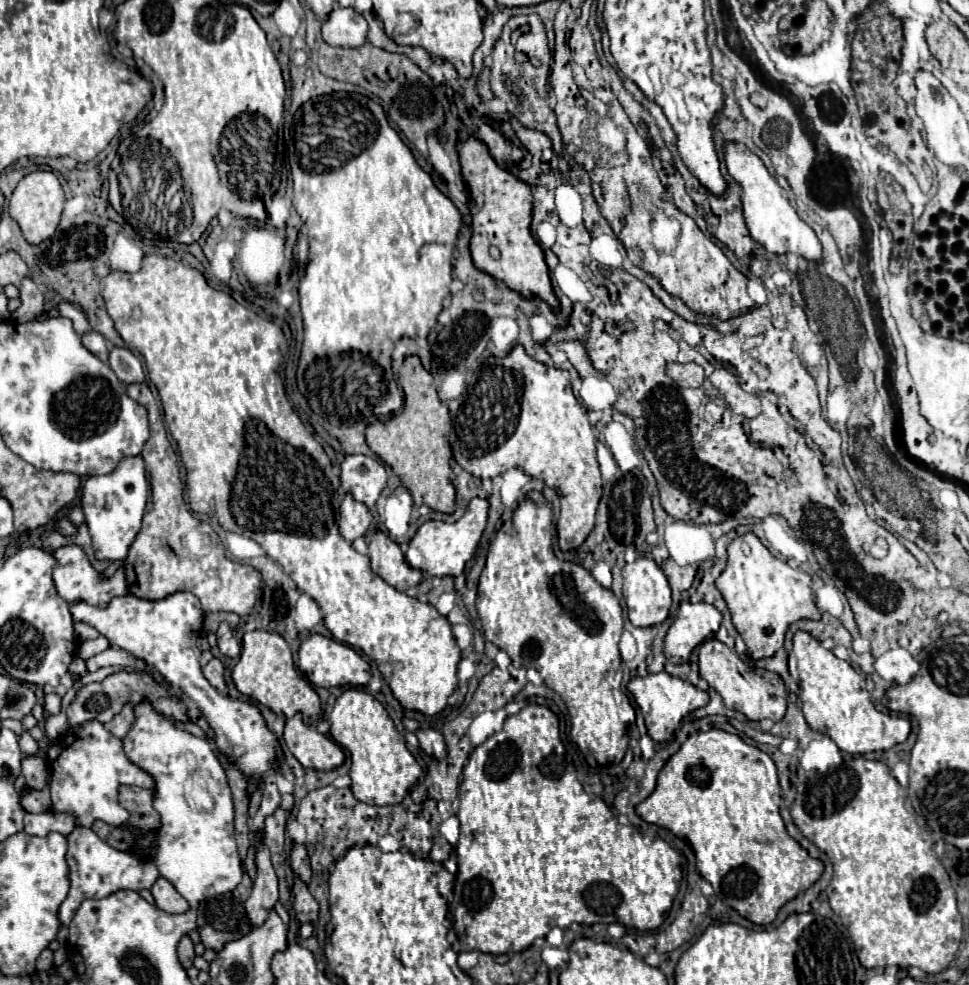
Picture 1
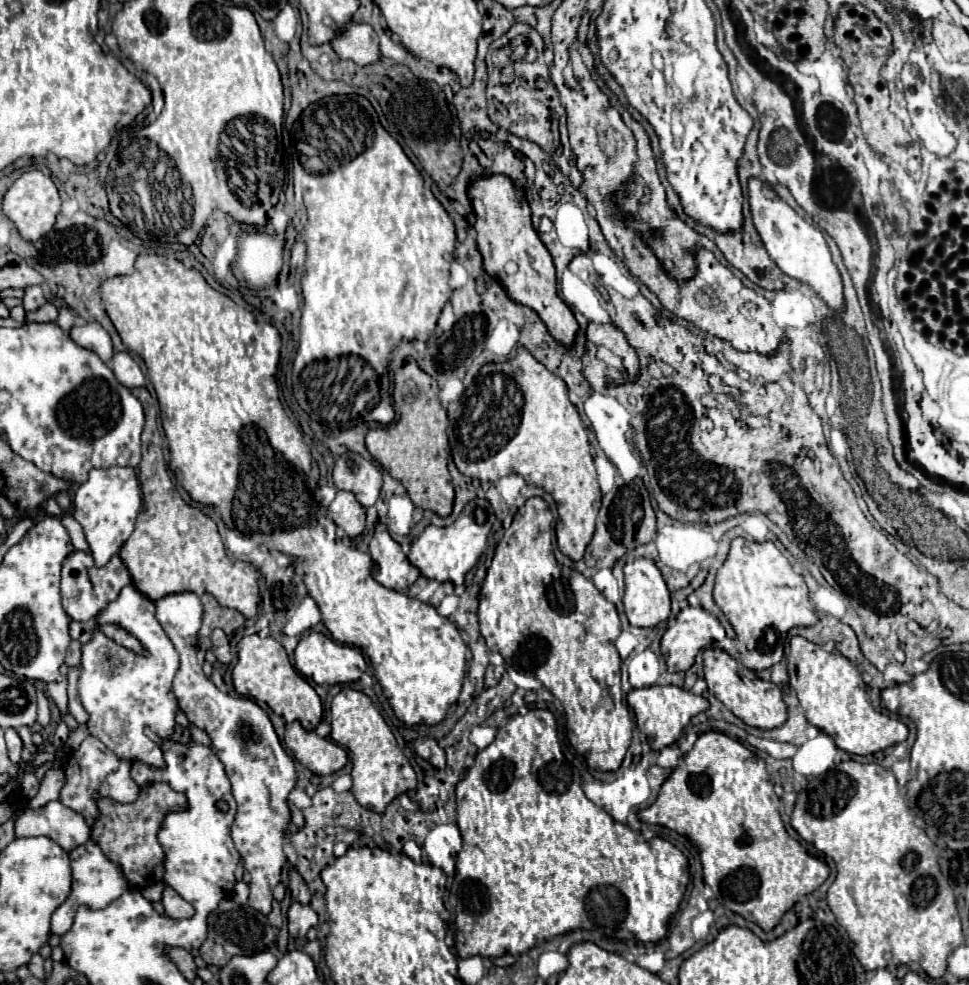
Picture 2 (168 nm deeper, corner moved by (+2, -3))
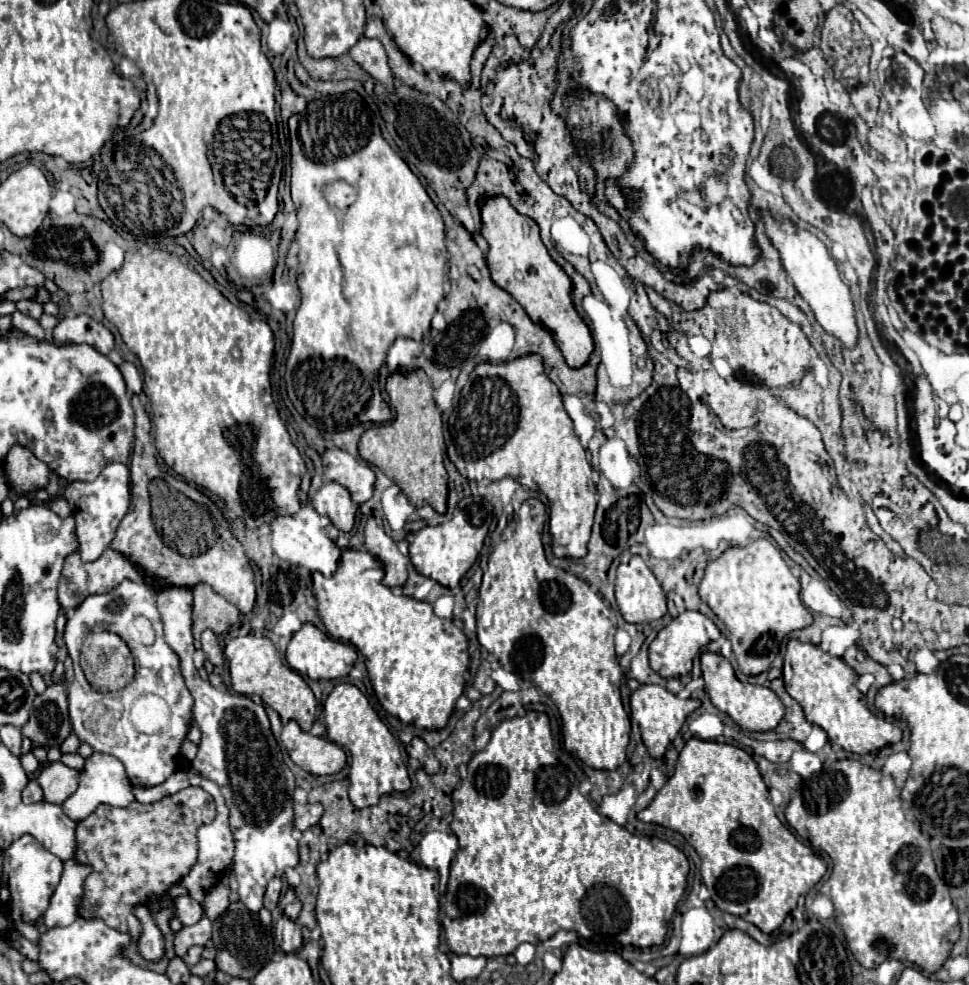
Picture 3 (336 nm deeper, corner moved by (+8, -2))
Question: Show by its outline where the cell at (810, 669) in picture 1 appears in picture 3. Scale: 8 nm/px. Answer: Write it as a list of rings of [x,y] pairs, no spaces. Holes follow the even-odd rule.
[[[790,639],[784,655],[782,675],[786,691],[800,703],[806,719],[822,727],[828,733],[830,743],[840,745],[844,751],[866,755],[902,739],[902,731],[896,725],[876,717],[866,707],[864,695],[856,687],[856,671],[842,659],[824,653],[818,645]]]

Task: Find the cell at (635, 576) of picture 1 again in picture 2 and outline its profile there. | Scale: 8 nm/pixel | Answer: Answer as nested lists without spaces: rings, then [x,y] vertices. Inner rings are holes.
[[[636,558],[632,562],[626,562],[623,574],[626,590],[624,590],[622,602],[630,624],[640,628],[654,628],[656,624],[664,622],[670,616],[670,592],[656,564],[648,558]]]

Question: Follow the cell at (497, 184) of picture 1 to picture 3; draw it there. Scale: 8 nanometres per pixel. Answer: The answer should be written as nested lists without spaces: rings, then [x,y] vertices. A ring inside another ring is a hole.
[[[484,195],[480,203],[480,217],[480,233],[488,241],[486,263],[492,281],[508,291],[524,307],[534,323],[542,325],[554,335],[554,341],[570,367],[582,367],[594,349],[592,335],[572,305],[572,283],[564,269],[548,255],[540,239],[538,225],[530,217],[520,215],[504,195]],[[514,271],[522,273],[522,281],[514,277]]]

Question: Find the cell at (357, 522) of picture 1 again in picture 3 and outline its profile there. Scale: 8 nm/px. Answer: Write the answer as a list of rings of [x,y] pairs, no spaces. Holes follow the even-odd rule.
[[[332,481],[324,483],[324,487],[312,497],[312,505],[320,515],[324,511],[330,517],[332,525],[340,531],[352,531],[356,505],[350,501],[350,493],[342,485],[336,485]]]

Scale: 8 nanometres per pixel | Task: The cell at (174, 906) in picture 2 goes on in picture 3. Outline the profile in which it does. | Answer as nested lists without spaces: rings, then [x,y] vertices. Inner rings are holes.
[[[180,895],[174,899],[174,915],[182,921],[182,925],[194,925],[202,917],[202,907],[188,895]]]

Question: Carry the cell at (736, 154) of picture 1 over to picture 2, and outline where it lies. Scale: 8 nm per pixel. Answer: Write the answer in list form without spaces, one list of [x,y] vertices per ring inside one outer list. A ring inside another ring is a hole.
[[[752,178],[748,182],[748,190],[750,190],[752,220],[754,220],[754,226],[762,238],[770,258],[778,264],[778,268],[786,276],[812,286],[816,290],[816,294],[828,304],[828,308],[842,312],[846,308],[844,294],[842,294],[844,286],[842,286],[840,272],[832,260],[832,254],[828,250],[828,244],[826,244],[822,232],[816,226],[808,224],[804,218],[800,218],[786,202],[782,202],[770,184]]]

